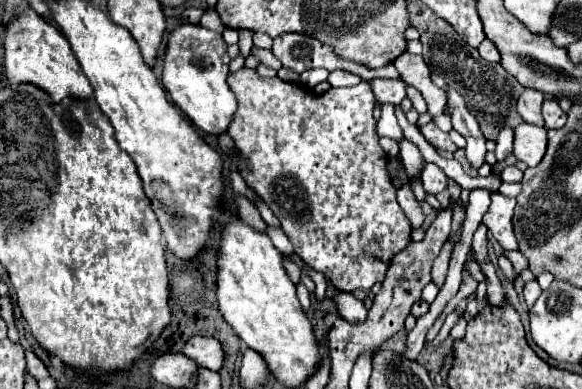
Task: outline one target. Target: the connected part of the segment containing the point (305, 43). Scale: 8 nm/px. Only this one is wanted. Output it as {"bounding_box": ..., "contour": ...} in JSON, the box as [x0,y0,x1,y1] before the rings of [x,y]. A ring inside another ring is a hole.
{"bounding_box":[272,33,400,79],"contour":[[[282,33],[274,39],[272,45],[274,57],[282,63],[286,69],[294,69],[296,73],[302,73],[306,69],[314,67],[324,67],[328,71],[336,69],[346,69],[350,73],[356,73],[364,79],[374,79],[374,77],[384,77],[384,79],[400,79],[394,65],[386,65],[374,71],[368,71],[366,67],[358,67],[356,63],[346,63],[344,59],[338,59],[330,47],[320,43],[314,37],[302,35],[302,33]]]}

